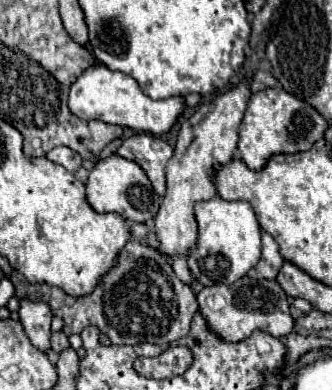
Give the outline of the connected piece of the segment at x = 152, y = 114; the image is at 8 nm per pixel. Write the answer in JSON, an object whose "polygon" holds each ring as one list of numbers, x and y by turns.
{"polygon":[[94,63,82,75,78,75,76,81,72,83,68,107,70,107,70,113,80,119,98,119,108,125,120,125,120,127,130,127,134,131,162,135,174,125,174,121,184,109,184,103,182,103,182,97,154,101,140,89,140,85,130,75,120,71,110,71,108,67]]}

